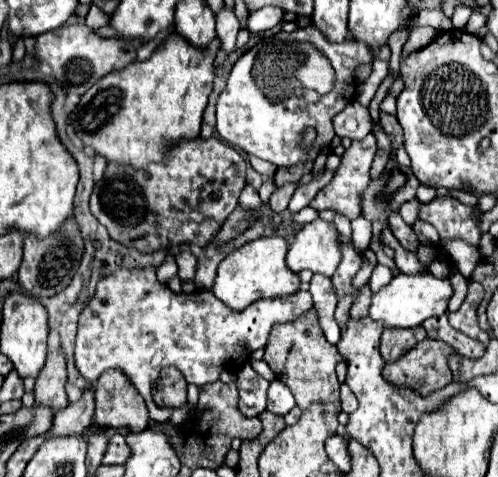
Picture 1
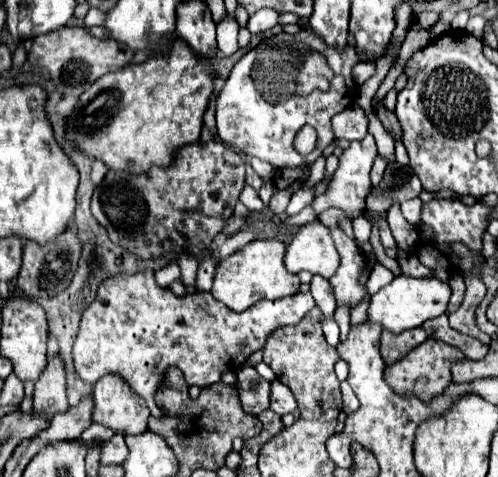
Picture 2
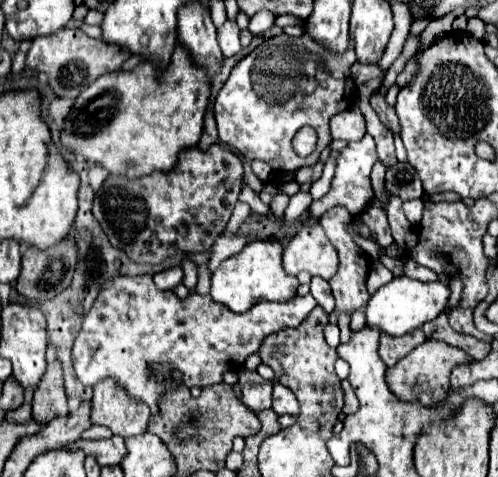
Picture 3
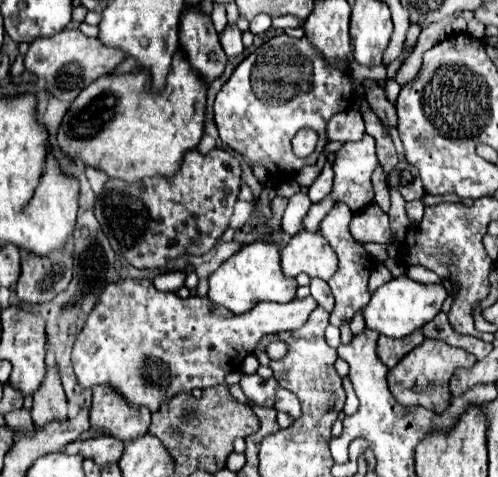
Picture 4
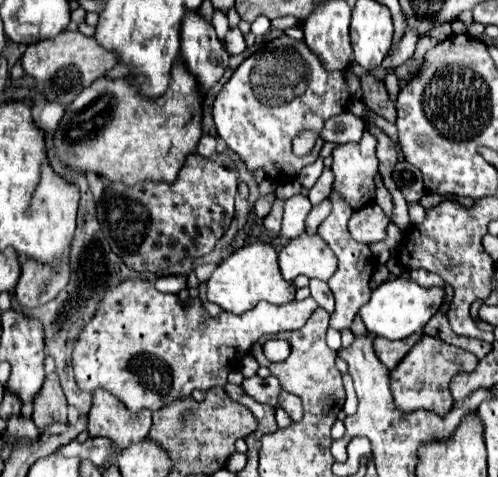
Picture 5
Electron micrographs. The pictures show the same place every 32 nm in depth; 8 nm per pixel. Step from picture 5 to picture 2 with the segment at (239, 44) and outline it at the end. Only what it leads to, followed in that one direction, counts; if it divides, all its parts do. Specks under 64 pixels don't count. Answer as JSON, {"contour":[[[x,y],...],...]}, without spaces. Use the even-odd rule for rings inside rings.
{"contour":[[[224,12],[224,24],[218,24],[218,48],[224,56],[230,56],[238,50],[238,22],[232,14]]]}

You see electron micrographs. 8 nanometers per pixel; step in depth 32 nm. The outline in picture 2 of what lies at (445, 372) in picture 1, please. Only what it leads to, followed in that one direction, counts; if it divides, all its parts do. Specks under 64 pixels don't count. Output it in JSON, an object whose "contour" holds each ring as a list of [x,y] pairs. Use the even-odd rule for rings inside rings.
{"contour":[[[424,340],[420,346],[416,346],[414,350],[410,350],[402,360],[386,366],[384,370],[384,380],[398,392],[398,394],[414,394],[420,400],[430,400],[432,396],[444,392],[444,388],[452,382],[452,374],[450,374],[450,364],[452,360],[460,360],[464,358],[462,352],[446,342],[440,340]]]}

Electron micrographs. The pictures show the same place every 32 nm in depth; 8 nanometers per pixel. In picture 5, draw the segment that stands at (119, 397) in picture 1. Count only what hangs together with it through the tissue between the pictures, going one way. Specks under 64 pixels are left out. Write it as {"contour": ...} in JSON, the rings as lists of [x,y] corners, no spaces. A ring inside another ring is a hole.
{"contour":[[[94,392],[92,408],[88,414],[88,432],[92,438],[106,436],[122,452],[126,446],[146,438],[150,424],[152,418],[148,410],[136,412],[136,416],[132,416],[132,412],[128,412],[124,404],[120,404],[120,400],[116,400],[116,396],[110,392]]]}

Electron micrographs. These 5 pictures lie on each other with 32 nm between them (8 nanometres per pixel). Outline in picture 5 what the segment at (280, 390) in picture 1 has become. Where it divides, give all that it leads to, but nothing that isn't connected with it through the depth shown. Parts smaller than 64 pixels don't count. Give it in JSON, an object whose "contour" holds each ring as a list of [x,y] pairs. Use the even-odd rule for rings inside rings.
{"contour":[[[280,392],[280,404],[278,404],[282,410],[286,410],[290,414],[290,418],[294,422],[298,422],[302,418],[302,402],[298,396],[290,394],[290,392]]]}

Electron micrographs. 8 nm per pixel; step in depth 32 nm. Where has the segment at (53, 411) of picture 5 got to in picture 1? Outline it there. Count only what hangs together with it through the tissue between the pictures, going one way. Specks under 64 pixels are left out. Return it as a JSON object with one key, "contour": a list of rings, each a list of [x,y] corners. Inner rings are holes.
{"contour":[[[58,348],[48,352],[46,364],[40,370],[40,376],[36,378],[34,386],[36,402],[50,406],[52,410],[66,408],[68,398],[64,392],[64,384],[66,384],[66,356],[62,348]]]}

